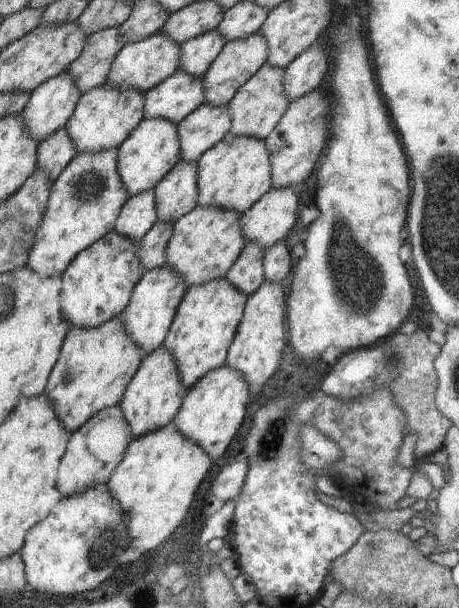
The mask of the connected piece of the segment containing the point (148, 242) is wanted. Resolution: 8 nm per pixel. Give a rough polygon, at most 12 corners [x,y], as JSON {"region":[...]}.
{"region":[[157,221],[140,240],[144,272],[166,264],[173,222]]}

